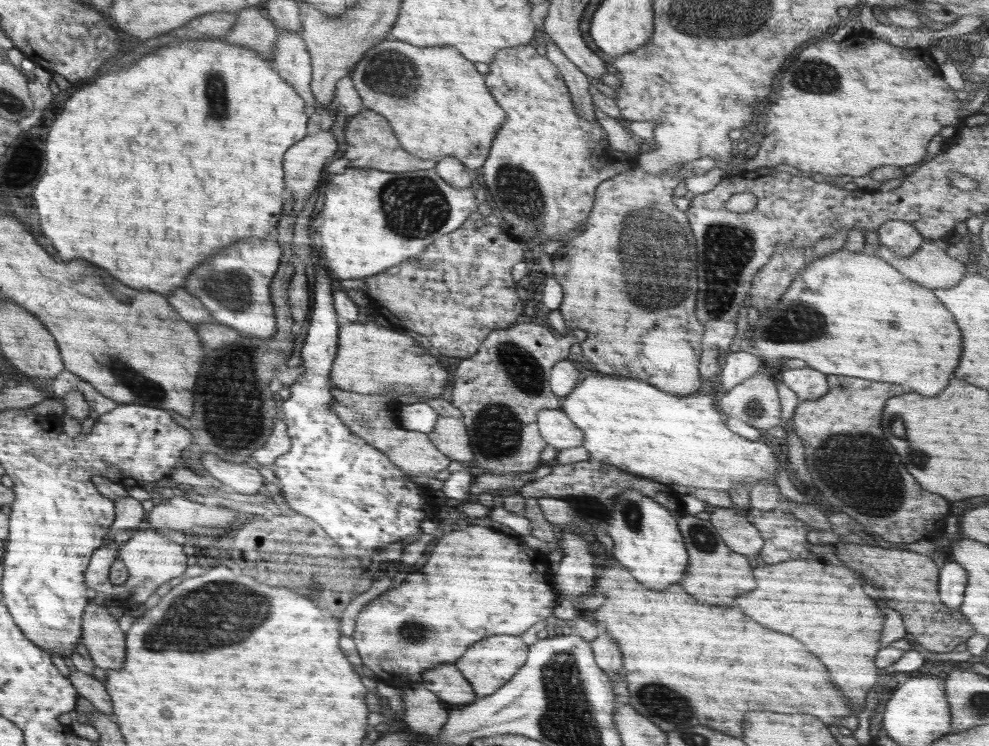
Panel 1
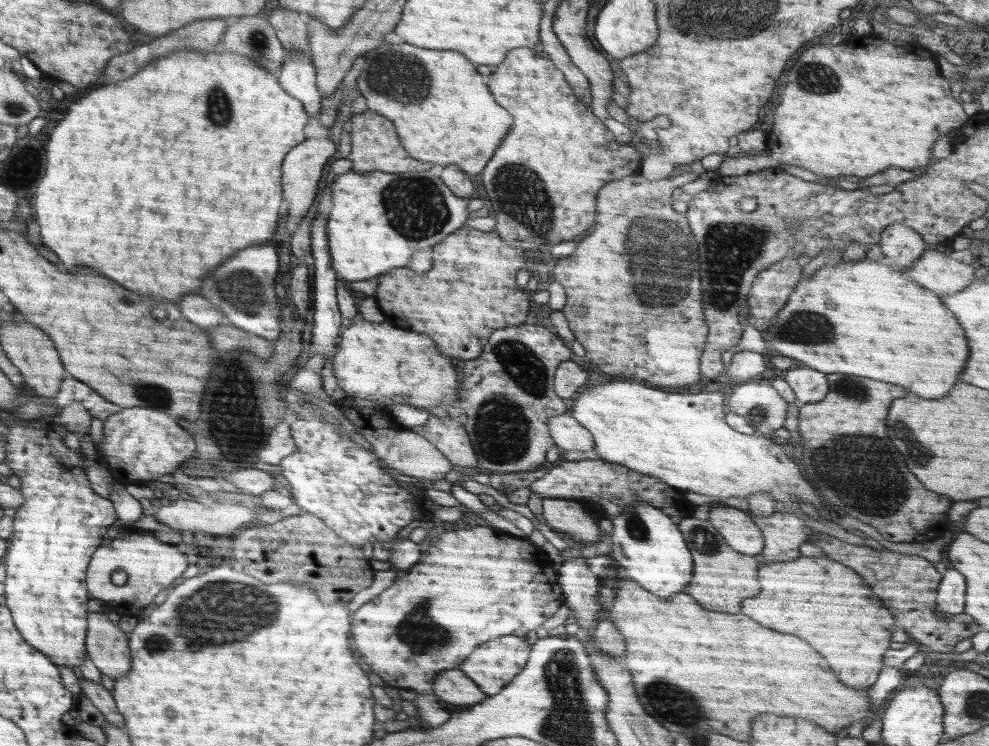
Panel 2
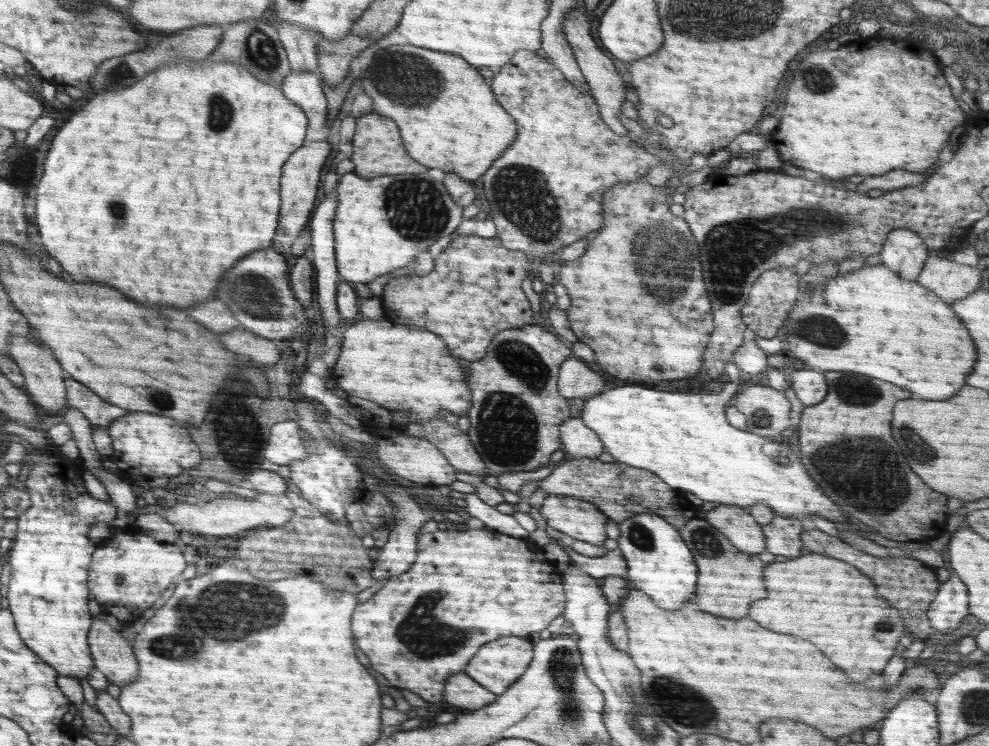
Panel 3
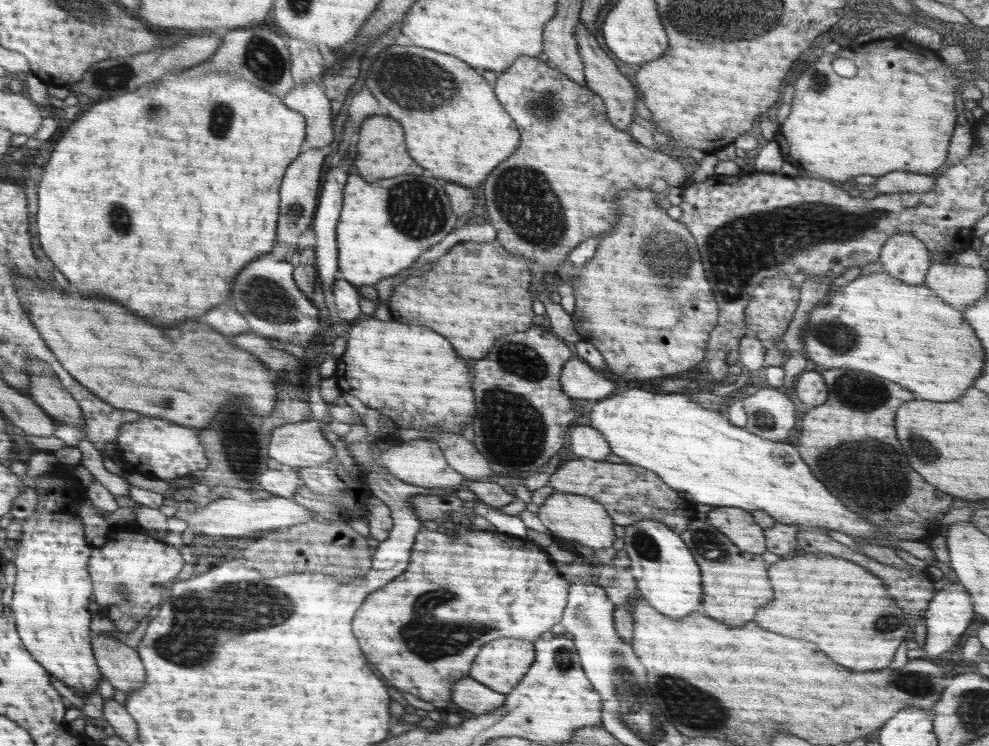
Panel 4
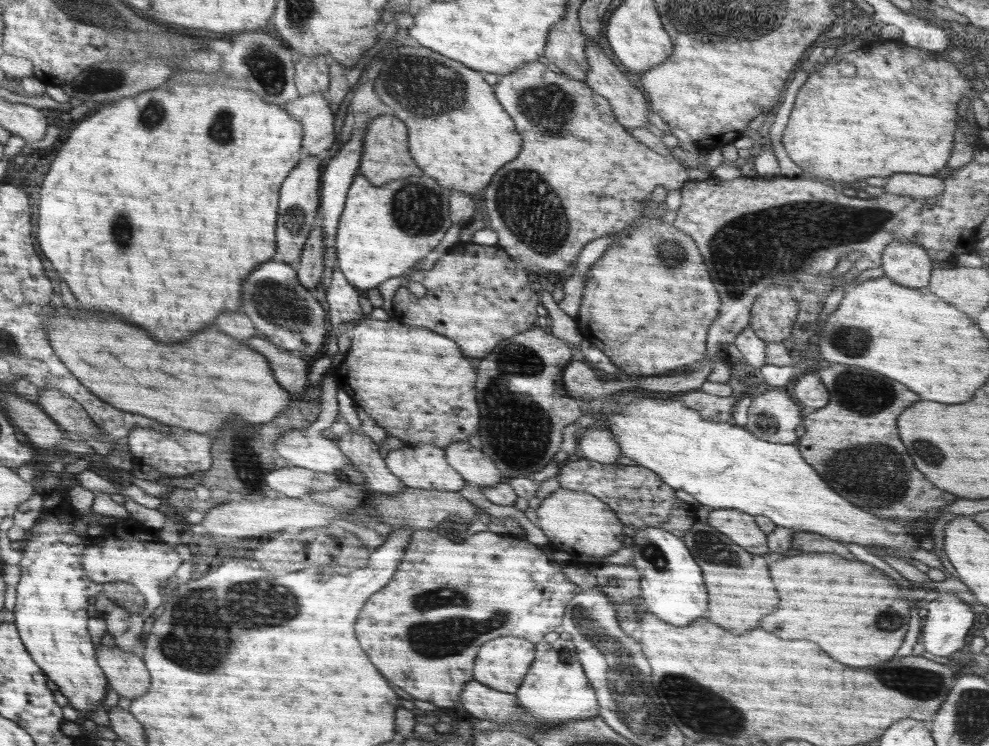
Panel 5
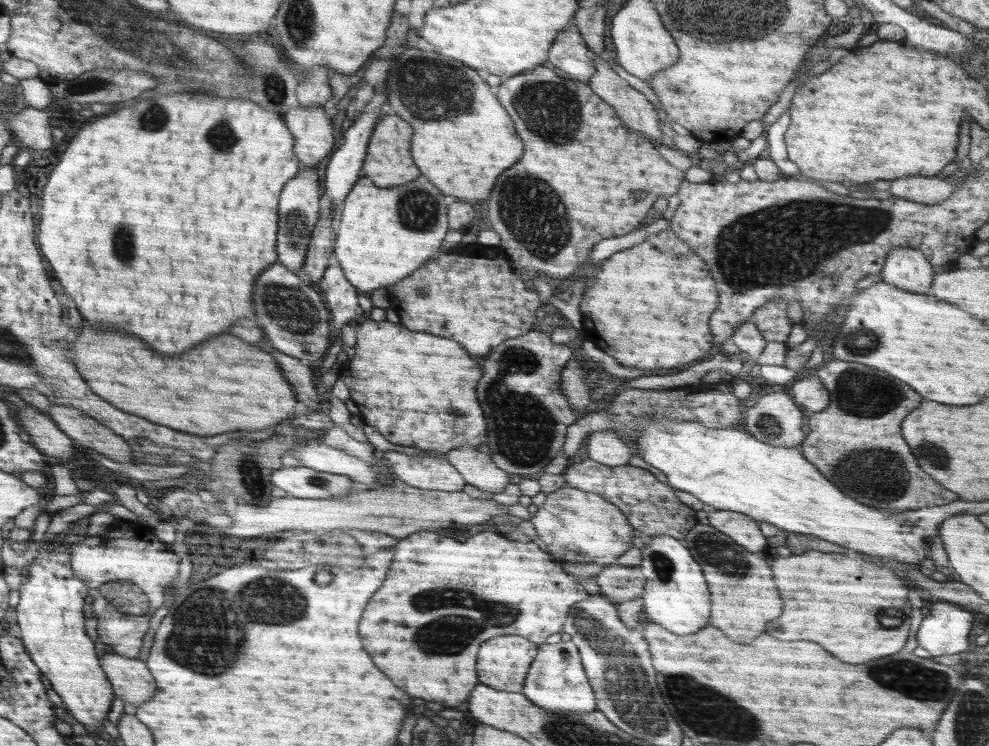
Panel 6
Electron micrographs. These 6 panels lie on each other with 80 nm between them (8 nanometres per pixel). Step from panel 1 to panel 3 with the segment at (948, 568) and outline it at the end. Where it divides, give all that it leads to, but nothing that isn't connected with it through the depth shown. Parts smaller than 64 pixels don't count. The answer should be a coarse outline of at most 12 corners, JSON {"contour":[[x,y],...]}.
{"contour":[[957,574],[941,583],[927,617],[950,635],[969,615]]}

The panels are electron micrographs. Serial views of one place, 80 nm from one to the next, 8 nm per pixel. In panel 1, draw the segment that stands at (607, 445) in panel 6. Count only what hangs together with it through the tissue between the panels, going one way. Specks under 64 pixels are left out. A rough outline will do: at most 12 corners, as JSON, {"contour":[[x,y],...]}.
{"contour":[[541,410],[537,423],[558,451],[583,446],[579,429],[562,410]]}

